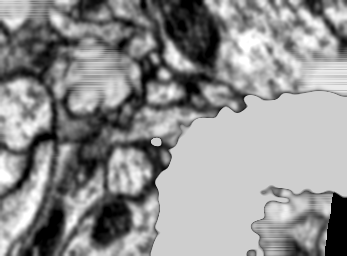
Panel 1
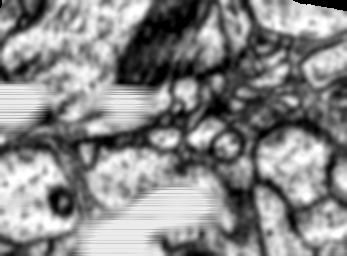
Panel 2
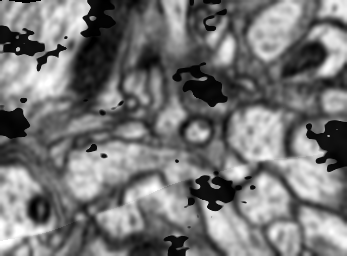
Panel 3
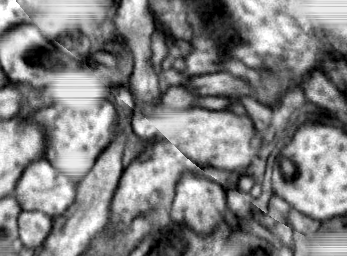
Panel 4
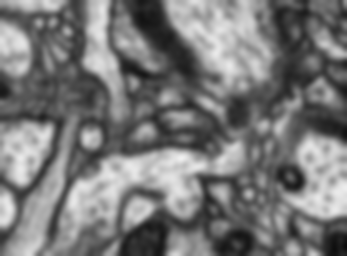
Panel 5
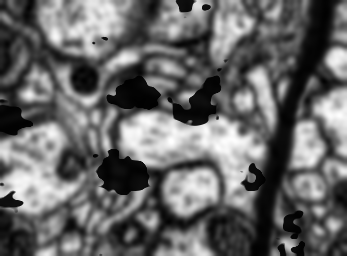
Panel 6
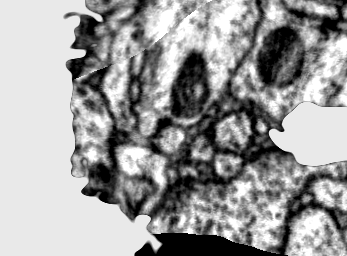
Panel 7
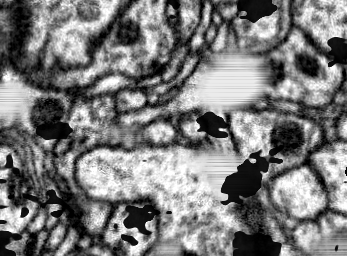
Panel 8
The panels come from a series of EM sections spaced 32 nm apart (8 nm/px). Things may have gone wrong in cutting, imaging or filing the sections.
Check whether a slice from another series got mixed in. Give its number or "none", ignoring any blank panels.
7

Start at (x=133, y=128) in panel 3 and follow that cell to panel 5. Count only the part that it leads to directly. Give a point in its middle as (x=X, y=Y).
(x=145, y=132)

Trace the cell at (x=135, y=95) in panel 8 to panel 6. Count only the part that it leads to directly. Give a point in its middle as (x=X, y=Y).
(x=167, y=67)

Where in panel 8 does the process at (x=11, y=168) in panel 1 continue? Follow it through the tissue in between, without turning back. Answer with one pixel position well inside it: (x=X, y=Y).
(x=301, y=194)

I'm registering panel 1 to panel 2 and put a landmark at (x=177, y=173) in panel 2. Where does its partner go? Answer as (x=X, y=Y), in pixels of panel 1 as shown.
(x=129, y=129)

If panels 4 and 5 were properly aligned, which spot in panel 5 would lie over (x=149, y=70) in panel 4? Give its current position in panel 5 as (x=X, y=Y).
(x=124, y=100)

